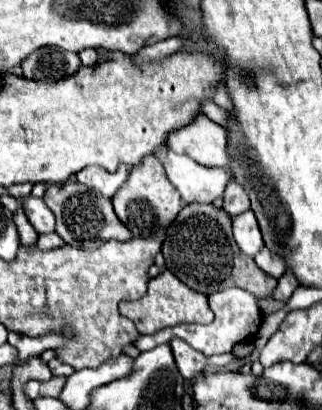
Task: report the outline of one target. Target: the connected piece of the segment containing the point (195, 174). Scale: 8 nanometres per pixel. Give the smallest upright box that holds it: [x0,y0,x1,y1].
[162,151,230,203]

